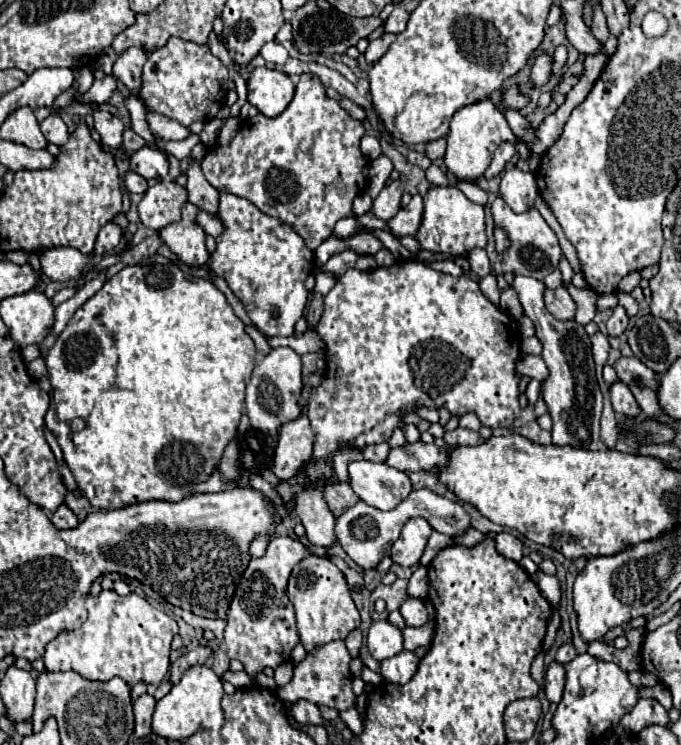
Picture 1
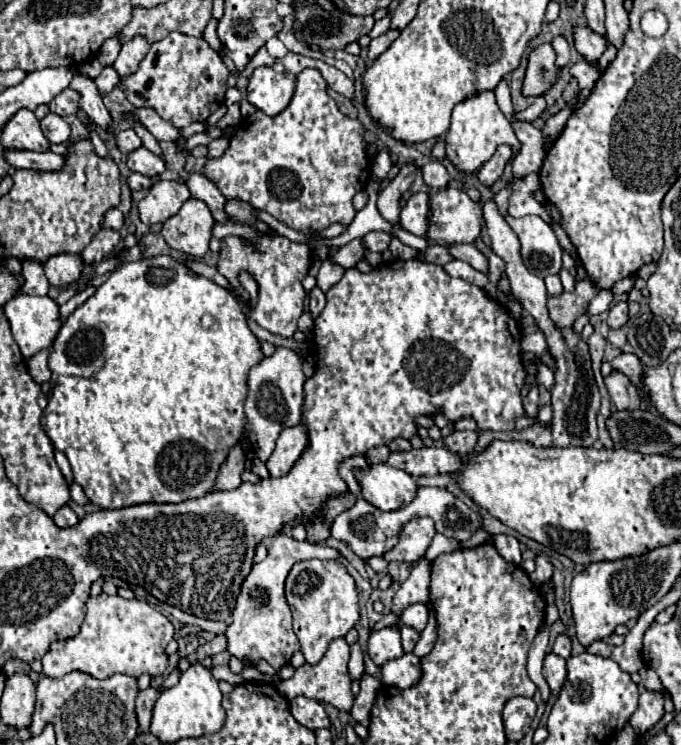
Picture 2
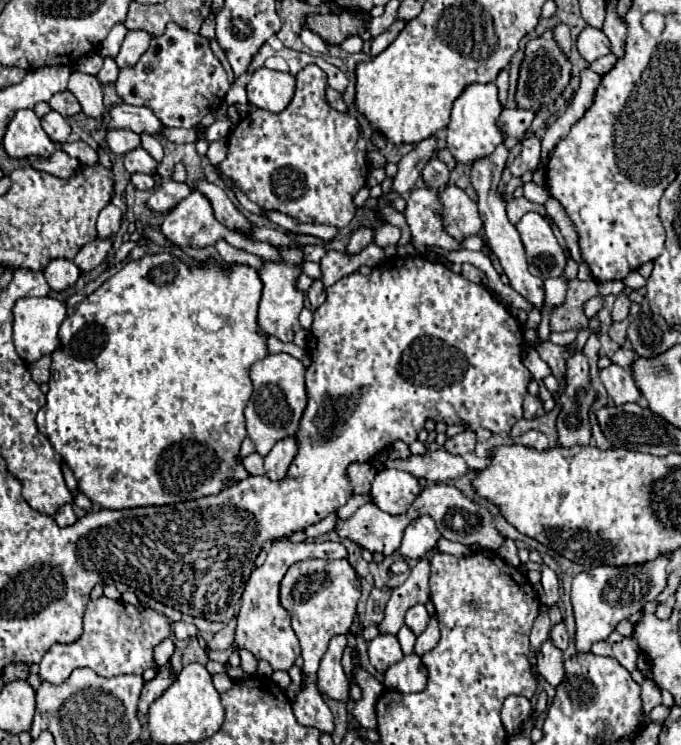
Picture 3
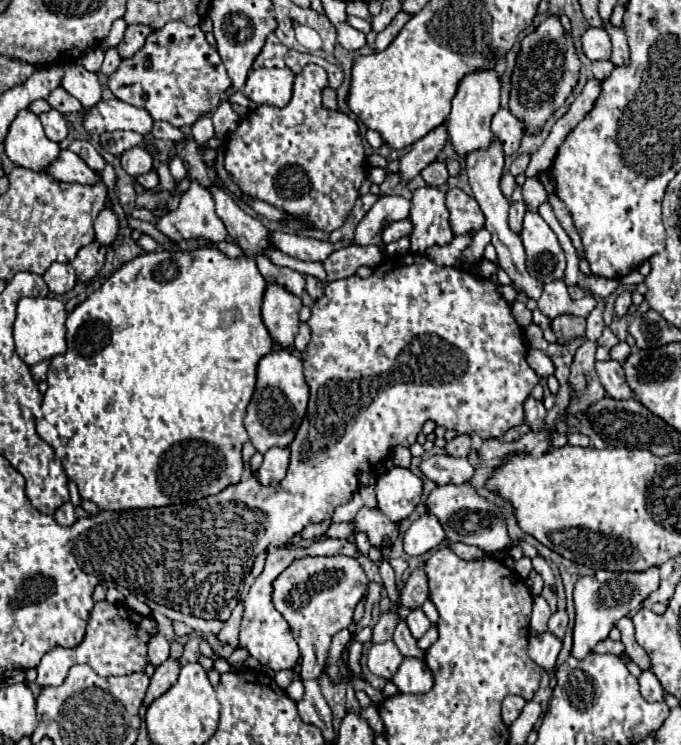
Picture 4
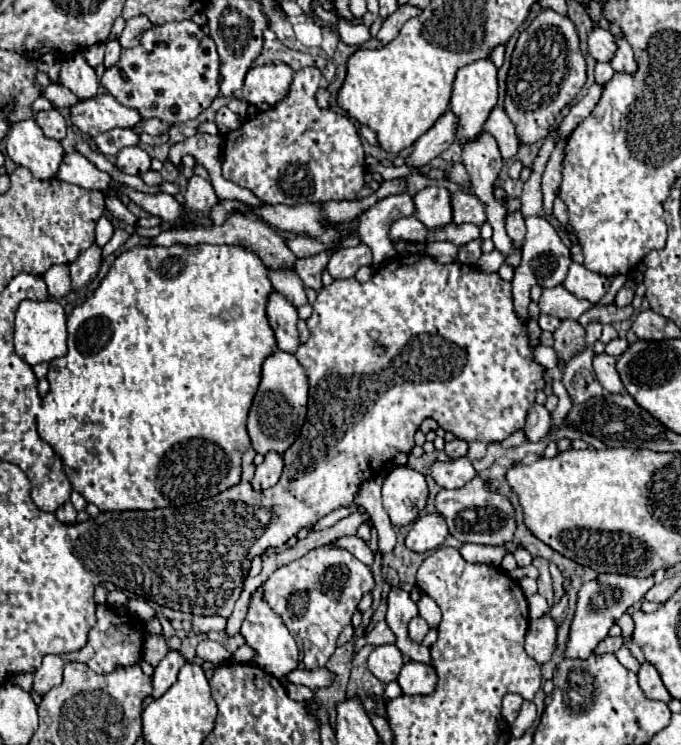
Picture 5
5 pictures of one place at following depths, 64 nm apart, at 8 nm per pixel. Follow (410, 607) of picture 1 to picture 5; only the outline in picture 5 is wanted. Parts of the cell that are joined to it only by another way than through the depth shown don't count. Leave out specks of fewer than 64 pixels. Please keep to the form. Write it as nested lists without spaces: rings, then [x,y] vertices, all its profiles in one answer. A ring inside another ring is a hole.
[[[416,616],[410,620],[410,626],[408,626],[408,636],[412,642],[422,642],[422,638],[428,634],[430,626],[426,624],[426,620],[422,616]]]

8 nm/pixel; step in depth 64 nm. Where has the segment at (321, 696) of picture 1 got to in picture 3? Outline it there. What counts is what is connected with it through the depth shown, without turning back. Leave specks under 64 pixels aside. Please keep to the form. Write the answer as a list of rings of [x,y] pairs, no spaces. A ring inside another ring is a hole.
[[[334,636],[330,640],[330,646],[320,662],[320,672],[318,672],[318,688],[322,694],[336,698],[336,700],[348,700],[348,688],[350,682],[342,670],[342,652],[346,648],[346,636]]]

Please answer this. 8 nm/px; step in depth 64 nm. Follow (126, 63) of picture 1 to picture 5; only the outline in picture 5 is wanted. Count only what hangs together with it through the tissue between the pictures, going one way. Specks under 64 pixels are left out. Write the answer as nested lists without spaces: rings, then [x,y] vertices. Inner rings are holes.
[[[134,16],[134,18],[126,20],[126,26],[120,34],[120,46],[122,48],[132,48],[132,46],[140,44],[142,32],[146,32],[150,26],[152,26],[152,22],[146,16]]]

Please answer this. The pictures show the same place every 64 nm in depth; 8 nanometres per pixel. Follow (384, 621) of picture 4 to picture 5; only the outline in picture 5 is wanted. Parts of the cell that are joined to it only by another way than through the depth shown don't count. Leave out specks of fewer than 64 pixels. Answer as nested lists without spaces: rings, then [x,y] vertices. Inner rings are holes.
[[[378,622],[370,634],[366,634],[366,642],[372,646],[382,646],[382,644],[394,644],[396,636],[392,634],[392,630],[388,628],[386,622]]]

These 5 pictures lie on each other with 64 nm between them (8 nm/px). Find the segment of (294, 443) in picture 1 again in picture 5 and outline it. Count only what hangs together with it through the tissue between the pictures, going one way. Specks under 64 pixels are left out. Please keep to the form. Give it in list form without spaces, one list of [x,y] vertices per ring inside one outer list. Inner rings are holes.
[[[268,452],[264,456],[264,462],[260,466],[256,466],[256,474],[252,478],[252,488],[254,490],[266,490],[266,488],[274,486],[280,480],[282,468],[284,468],[282,456],[276,452]]]

